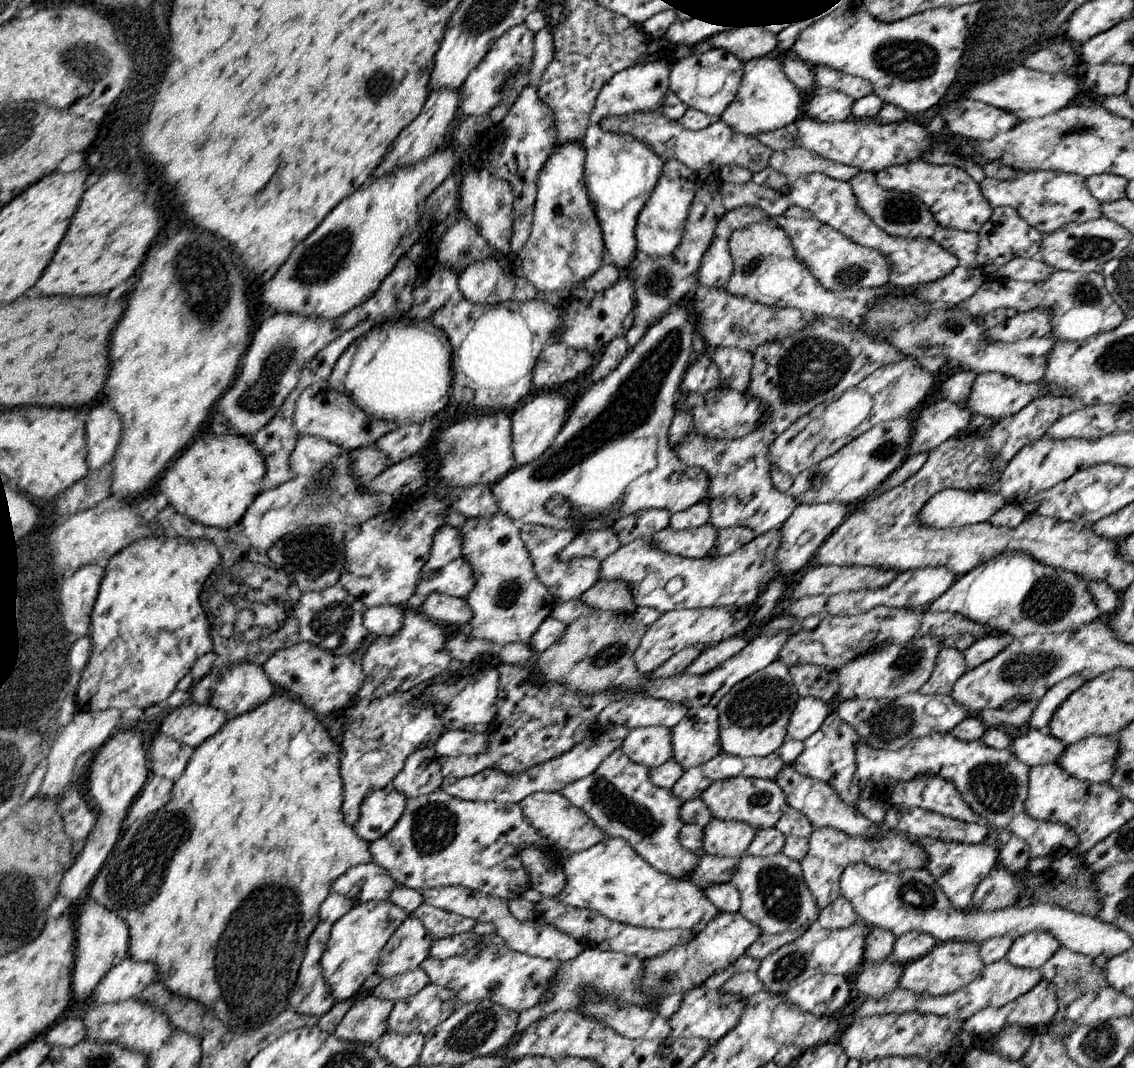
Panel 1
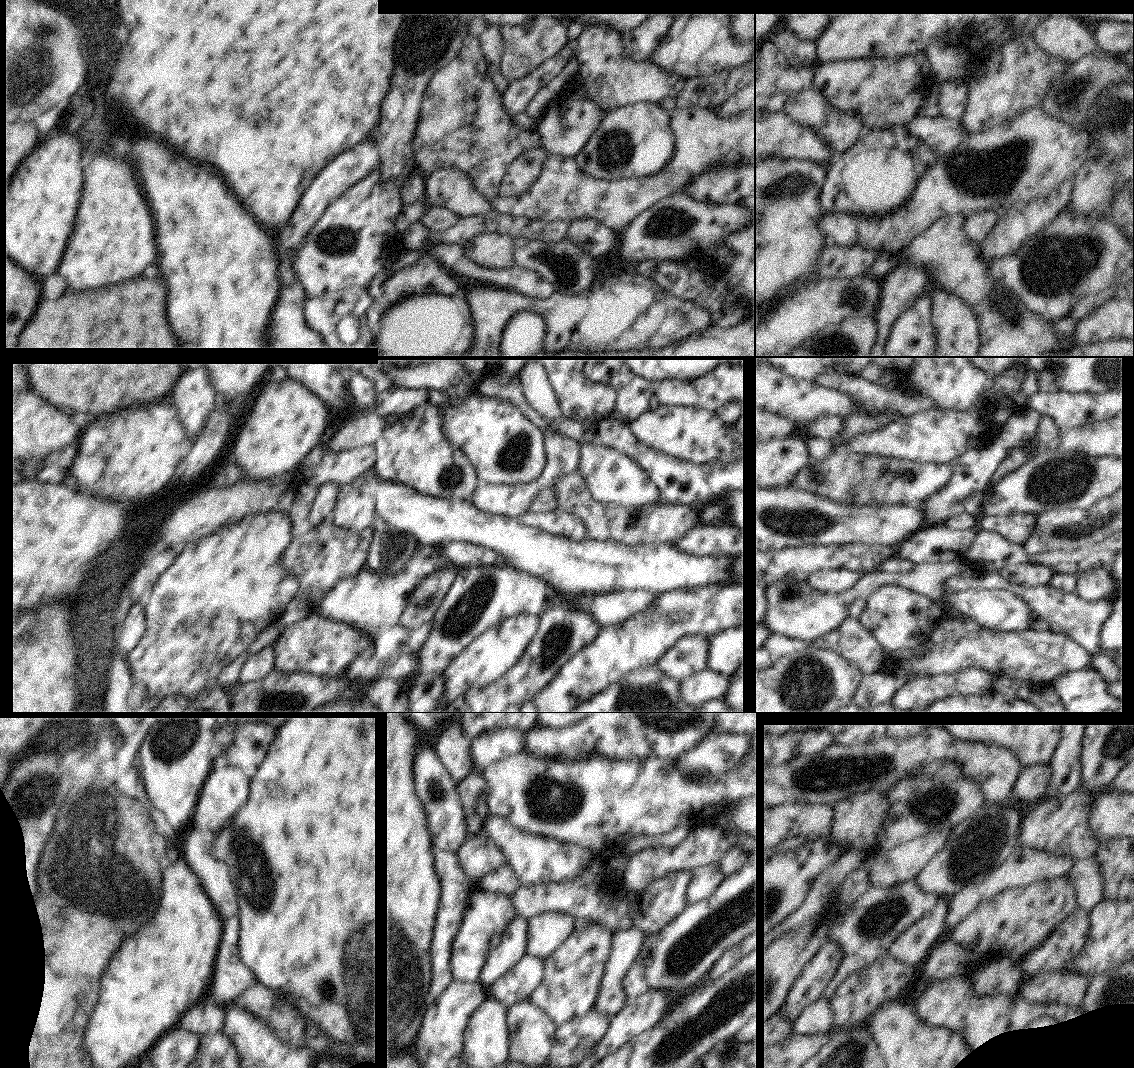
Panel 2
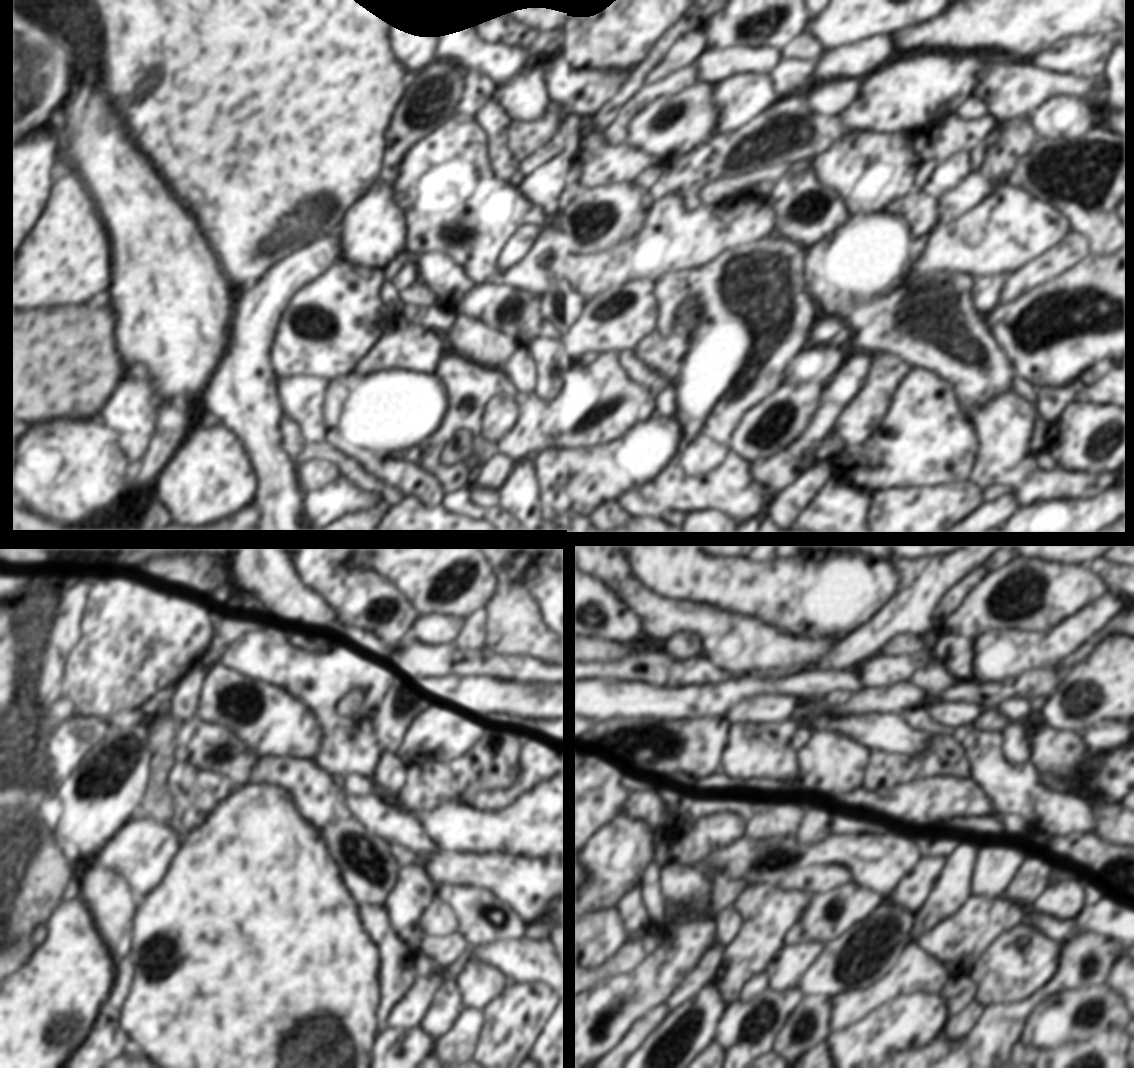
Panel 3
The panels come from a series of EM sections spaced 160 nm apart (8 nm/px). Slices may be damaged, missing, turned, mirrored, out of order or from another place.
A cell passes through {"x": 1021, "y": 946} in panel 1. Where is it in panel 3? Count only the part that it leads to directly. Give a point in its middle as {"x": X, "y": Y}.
{"x": 1065, "y": 900}

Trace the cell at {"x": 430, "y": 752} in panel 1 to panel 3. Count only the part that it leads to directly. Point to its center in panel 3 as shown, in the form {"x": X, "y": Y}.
{"x": 396, "y": 824}

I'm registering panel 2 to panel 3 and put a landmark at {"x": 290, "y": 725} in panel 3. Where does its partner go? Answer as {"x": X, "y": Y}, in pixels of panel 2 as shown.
{"x": 376, "y": 659}

